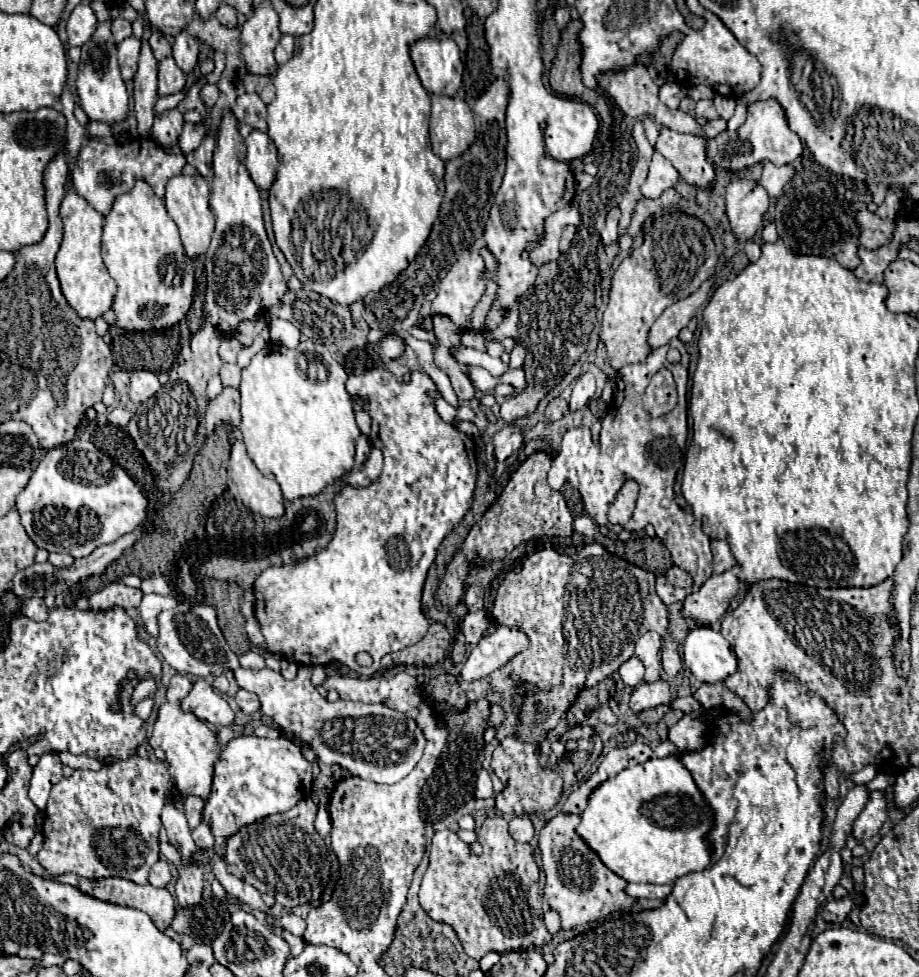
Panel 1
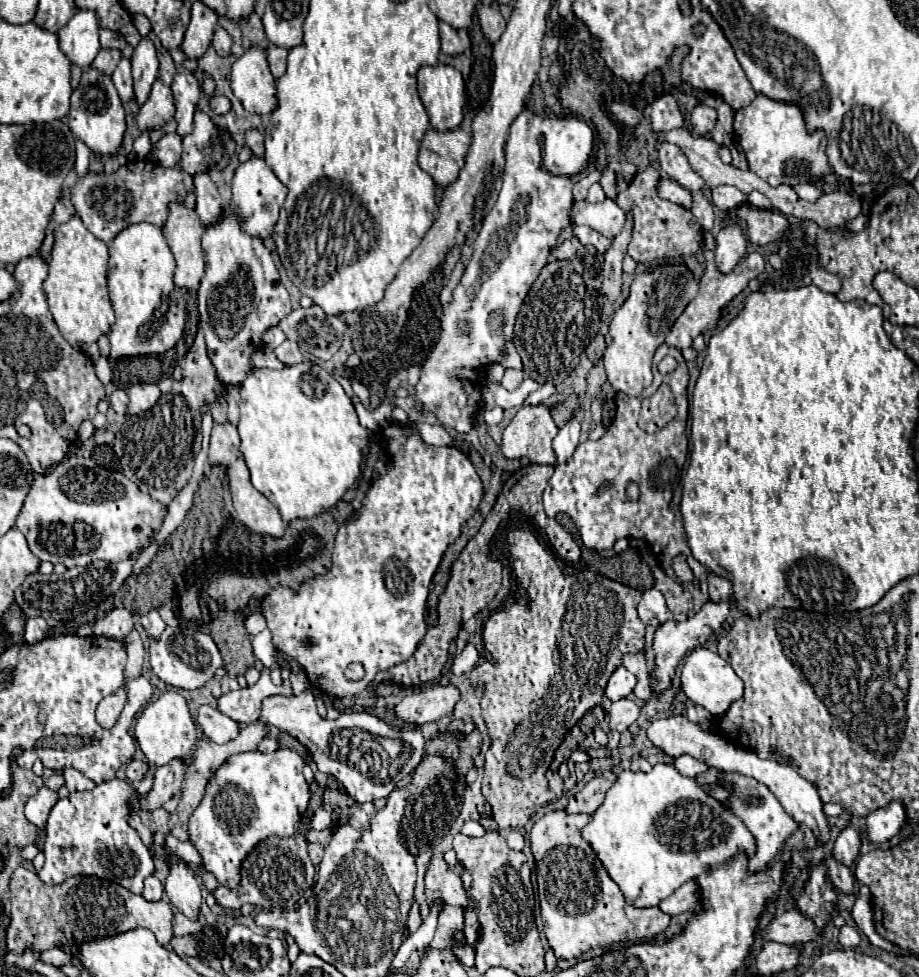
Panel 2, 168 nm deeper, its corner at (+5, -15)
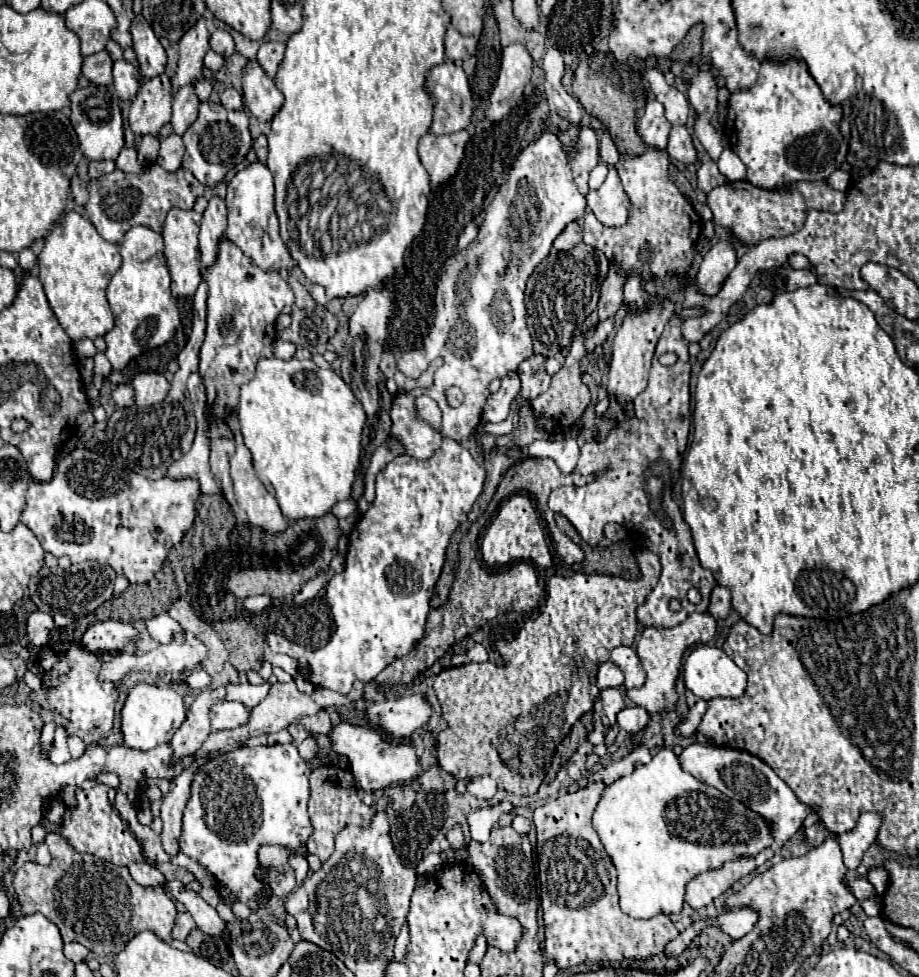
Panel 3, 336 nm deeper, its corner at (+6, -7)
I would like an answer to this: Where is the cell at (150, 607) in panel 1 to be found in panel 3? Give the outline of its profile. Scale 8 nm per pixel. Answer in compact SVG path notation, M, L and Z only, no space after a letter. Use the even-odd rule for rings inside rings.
M160 614L156 618L150 618L146 620L146 626L148 626L148 632L154 640L158 640L160 644L170 644L180 632L180 624L176 620L172 620L168 614Z

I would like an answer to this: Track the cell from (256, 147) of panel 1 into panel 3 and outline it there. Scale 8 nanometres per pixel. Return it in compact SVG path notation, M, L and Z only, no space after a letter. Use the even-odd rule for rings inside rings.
M256 162L248 168L240 170L232 182L228 184L226 206L228 206L228 230L226 238L234 242L254 266L262 268L264 272L290 272L298 262L290 256L286 244L278 234L278 218L274 212L274 176L268 166Z

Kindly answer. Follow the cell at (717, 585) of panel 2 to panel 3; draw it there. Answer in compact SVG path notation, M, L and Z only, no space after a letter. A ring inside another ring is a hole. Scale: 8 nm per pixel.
M716 586L712 590L712 598L710 598L708 612L716 620L724 620L724 618L728 618L730 610L732 610L732 606L730 606L730 590L728 588L722 588L722 586Z

